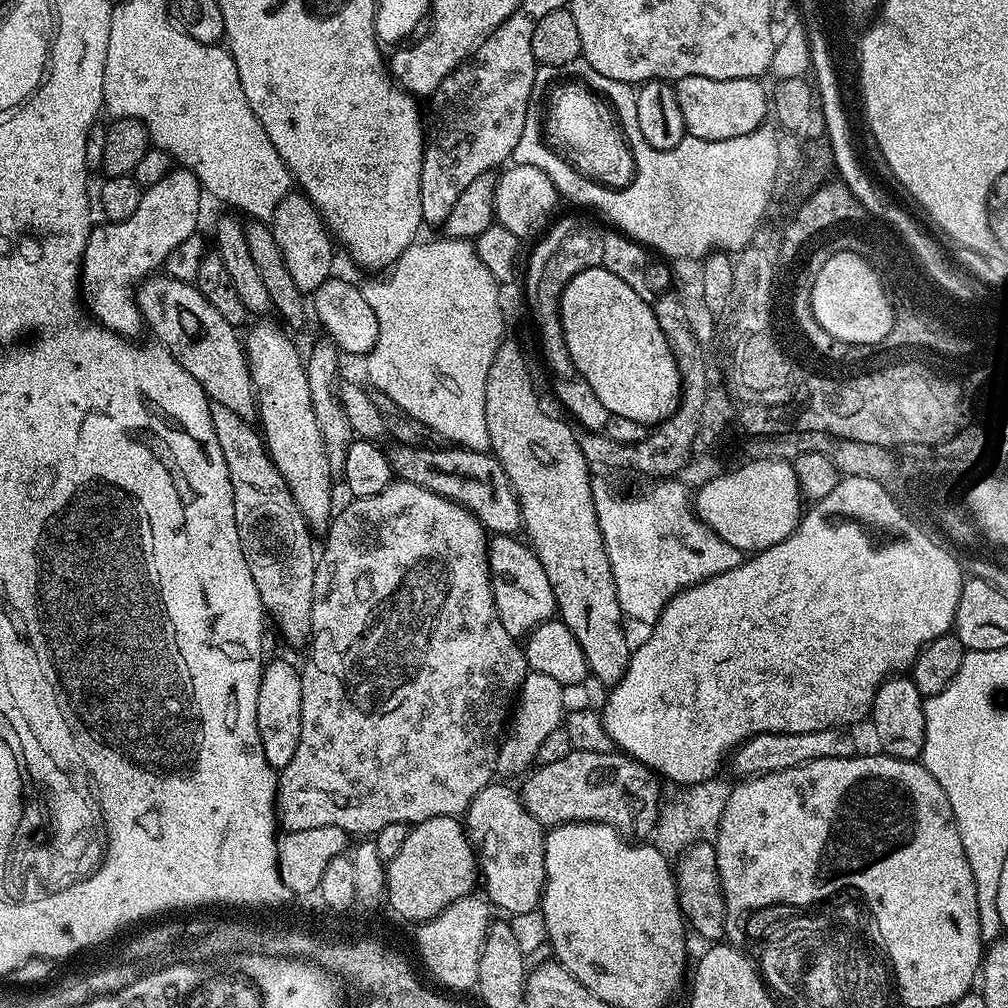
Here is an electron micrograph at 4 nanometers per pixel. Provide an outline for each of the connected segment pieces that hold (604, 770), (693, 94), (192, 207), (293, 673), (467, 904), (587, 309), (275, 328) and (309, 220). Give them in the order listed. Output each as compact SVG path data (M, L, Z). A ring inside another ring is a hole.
M573 750L566 754L566 758L540 764L537 769L537 772L529 771L523 777L524 785L519 785L518 791L520 801L526 806L526 810L530 810L530 814L534 814L539 824L555 826L581 820L608 824L611 828L617 828L625 838L651 837L662 809L661 781L657 773L639 760L633 760L620 750Z
M682 78L675 81L678 106L682 108L682 118L688 136L703 140L725 140L750 134L765 123L764 115L770 112L770 96L760 85L759 79L719 80L718 78Z
M180 166L141 191L138 210L130 218L93 227L80 263L80 286L87 311L103 328L129 338L139 337L136 335L145 331L144 316L136 305L136 289L179 244L197 235L200 196L202 189L196 175Z
M269 659L265 663L264 672L260 676L256 717L266 762L271 768L283 770L290 758L294 758L294 750L298 750L298 734L302 734L300 672L290 661Z
M473 894L463 896L442 914L438 914L432 920L425 920L419 925L416 932L416 948L428 967L428 972L440 984L453 988L456 992L464 992L476 988L478 982L478 962L482 954L484 939L488 936L488 925L493 923L494 908L483 895Z
M601 266L586 268L578 274L574 274L570 282L566 283L565 289L561 292L560 314L562 324L562 334L565 338L566 349L569 350L569 357L572 359L575 371L578 376L590 384L594 394L598 396L598 401L602 402L602 406L610 414L622 415L623 418L633 419L635 422L645 426L656 426L667 419L676 410L680 404L680 372L676 365L674 354L671 353L670 344L666 340L666 335L663 334L661 327L658 324L658 319L655 318L655 310L653 305L641 293L634 291L622 282L617 275L612 274L610 270Z
M268 318L261 320L264 320L261 324L253 323L247 329L248 340L246 336L243 341L248 357L248 373L256 388L258 428L268 454L278 474L282 474L302 518L313 533L324 534L334 515L334 474L330 470L330 462L326 462L326 446L322 446L318 418L314 418L314 405L310 402L310 386L304 369L306 360L302 352L300 356L299 350L287 336L289 333L279 323L271 324Z
M299 190L288 193L274 210L270 227L278 247L282 249L282 258L286 258L286 270L290 270L290 278L294 278L298 290L305 294L315 292L322 282L328 280L334 272L333 237L327 224L312 201Z

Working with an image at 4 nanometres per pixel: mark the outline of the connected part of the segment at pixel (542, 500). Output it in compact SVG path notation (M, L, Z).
M511 338L505 339L500 345L500 349L496 351L494 362L490 366L490 374L486 378L486 430L488 431L488 442L490 445L491 455L495 456L496 461L502 466L502 470L506 470L506 474L512 483L512 489L516 491L516 497L520 503L520 517L522 519L523 531L526 535L527 543L535 552L538 562L542 562L542 570L546 570L546 578L552 587L552 593L556 599L556 611L558 619L566 625L570 630L570 634L574 634L574 638L578 638L578 646L582 646L582 654L586 654L586 662L588 663L588 671L593 677L597 676L605 686L617 684L622 678L622 674L628 668L628 657L630 655L630 647L628 648L628 636L624 633L624 624L626 625L626 617L620 608L618 602L618 590L614 586L614 574L610 570L610 558L606 554L606 546L602 538L602 532L598 526L598 516L594 510L594 498L592 497L592 481L593 473L588 473L590 463L583 456L582 450L579 449L578 442L575 441L575 431L573 426L567 424L564 420L555 420L550 413L544 412L544 408L540 405L540 396L536 393L536 384L532 381L532 372L528 369L528 364L524 361L524 352L515 344Z

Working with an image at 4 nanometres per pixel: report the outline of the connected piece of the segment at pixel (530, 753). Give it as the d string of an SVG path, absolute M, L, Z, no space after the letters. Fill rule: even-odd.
M529 671L525 675L524 681L520 684L510 723L500 741L500 752L496 756L496 766L501 773L523 773L529 767L527 764L536 760L538 750L542 742L546 742L546 737L561 727L566 715L562 704L562 692L562 685L554 682L554 678L549 678L546 674Z

